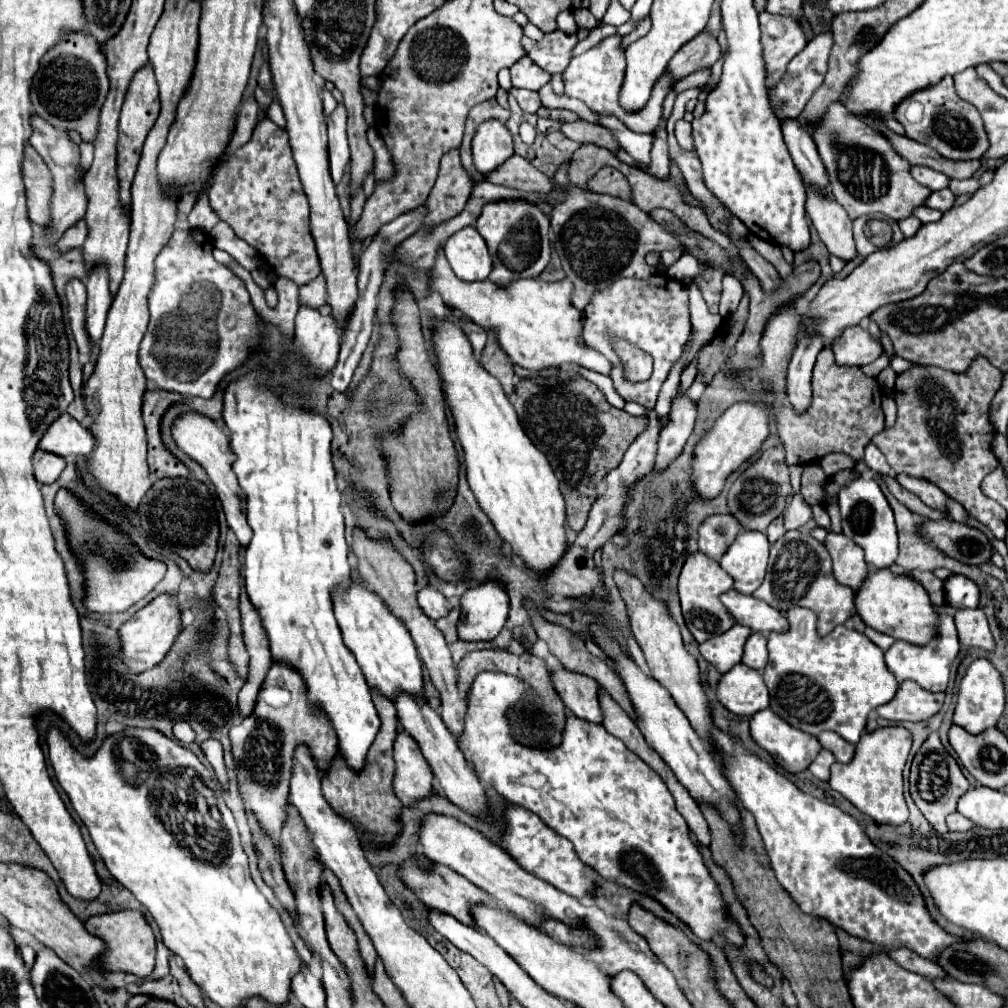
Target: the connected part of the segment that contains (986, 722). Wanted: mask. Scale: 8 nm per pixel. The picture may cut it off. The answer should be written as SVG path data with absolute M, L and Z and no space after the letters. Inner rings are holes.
M978 658L968 666L968 670L966 670L962 682L960 682L958 704L956 704L956 710L954 710L954 724L966 728L970 734L980 734L986 728L996 726L1002 712L1004 712L1002 678L1000 678L998 670L986 658Z

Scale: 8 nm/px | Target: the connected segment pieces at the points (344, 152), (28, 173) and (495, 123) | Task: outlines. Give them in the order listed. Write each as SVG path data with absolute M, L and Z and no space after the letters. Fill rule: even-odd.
M338 104L336 110L328 116L328 152L330 152L330 172L332 180L338 184L344 172L344 166L350 162L350 150L346 140L346 108Z
M24 144L24 188L26 188L26 204L28 218L34 224L50 222L50 196L52 196L52 174L44 160L36 154L30 144Z
M486 120L478 126L472 138L472 156L482 174L492 172L512 154L512 134L500 120Z

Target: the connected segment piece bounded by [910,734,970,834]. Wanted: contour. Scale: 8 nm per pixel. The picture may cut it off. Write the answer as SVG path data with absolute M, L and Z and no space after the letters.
M930 734L926 742L920 746L918 754L912 760L912 772L910 772L910 794L924 814L924 818L934 826L936 832L946 834L946 816L956 810L956 802L962 794L966 794L970 788L968 780L964 778L960 766L956 760L944 750L938 734Z

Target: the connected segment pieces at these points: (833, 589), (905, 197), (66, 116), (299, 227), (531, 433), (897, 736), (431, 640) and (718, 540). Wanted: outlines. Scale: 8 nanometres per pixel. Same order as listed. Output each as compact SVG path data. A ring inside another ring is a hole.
M798 530L786 532L776 544L772 544L766 580L752 596L766 600L766 604L780 612L786 612L794 606L810 608L818 616L820 636L844 624L854 610L854 590L838 584L832 576L832 562L824 544Z
M834 102L826 116L822 118L820 124L816 124L812 130L812 138L818 146L820 158L826 166L826 172L830 176L830 192L834 196L834 200L838 200L838 204L842 204L842 208L848 212L848 216L852 220L856 220L862 214L884 214L886 218L892 220L904 220L908 216L912 216L914 208L924 206L924 200L932 194L930 188L918 184L912 174L910 174L910 162L904 160L890 144L890 140L876 128L868 126L866 122L862 122L860 118L852 116L842 102Z
M68 32L56 48L50 48L32 80L32 106L34 112L56 128L76 130L84 142L94 142L98 132L100 108L108 94L106 56L100 44L88 32Z
M262 120L254 128L252 138L220 164L208 200L218 218L230 224L238 238L256 248L278 276L302 286L320 274L316 246L308 228L310 206L304 198L288 134L272 120Z
M582 376L556 386L558 388L548 388L532 380L520 380L510 400L526 436L550 458L560 482L560 492L566 500L568 524L574 532L580 532L588 520L590 506L598 498L598 482L620 464L632 440L636 440L636 436L640 436L640 432L648 426L648 418L636 418L610 406L604 394ZM558 442L562 444L560 448L556 446Z
M884 726L864 734L856 744L852 762L832 764L830 786L850 800L860 812L882 824L904 824L908 820L908 806L902 794L902 770L912 746L912 734L904 726Z
M356 528L354 534L352 534L352 544L350 544L352 552L356 554L358 558L358 570L360 570L360 578L366 582L366 586L370 590L374 590L382 600L384 604L388 606L388 610L404 622L404 626L408 628L414 644L416 644L416 650L418 650L418 656L422 658L424 666L428 668L428 674L430 674L430 680L432 684L436 686L436 690L440 692L440 698L442 698L442 720L446 724L446 728L456 736L460 738L462 730L464 730L464 716L466 716L466 702L460 698L458 694L458 686L456 686L456 664L452 662L452 654L448 650L448 644L444 640L444 636L440 634L440 630L434 626L434 620L430 620L428 616L424 616L424 612L420 612L418 608L418 602L416 602L416 588L414 588L414 570L412 566L388 544L388 542L376 542L376 540L370 540L366 536L364 530Z
M716 514L704 520L704 524L698 528L698 546L700 552L708 558L720 560L724 552L730 548L730 544L740 534L740 522L732 514Z

